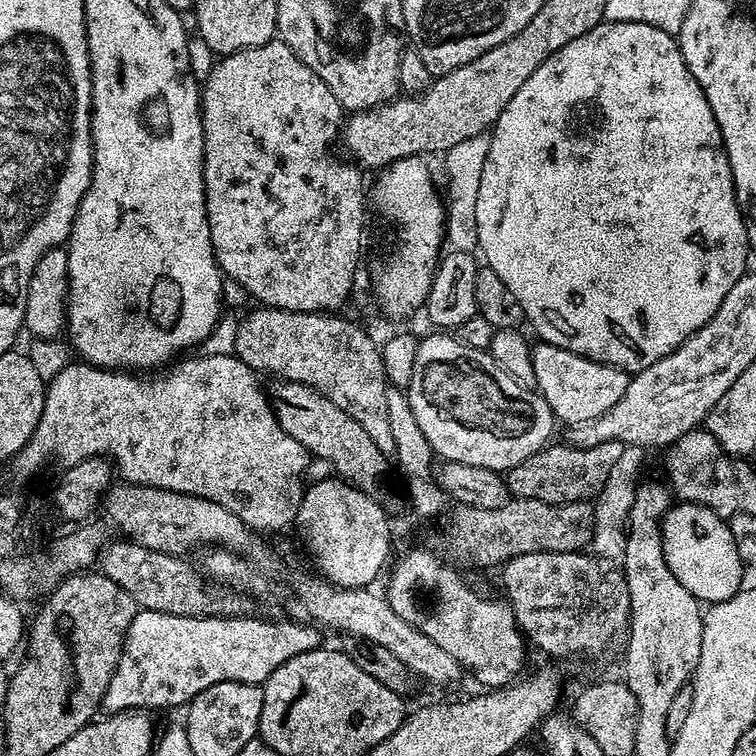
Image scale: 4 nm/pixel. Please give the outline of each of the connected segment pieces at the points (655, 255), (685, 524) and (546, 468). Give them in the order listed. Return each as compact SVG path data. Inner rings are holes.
M610 20L598 24L593 29L587 30L580 38L567 42L566 46L562 46L556 53L550 54L530 74L530 78L522 83L521 88L510 99L506 110L502 110L502 114L490 129L490 154L486 158L486 166L482 166L482 183L478 186L476 217L478 218L478 242L480 243L478 252L482 260L482 255L484 255L483 263L490 270L494 270L494 274L498 274L498 278L502 278L503 284L509 288L510 294L514 294L514 298L518 298L518 306L522 306L525 321L529 325L532 323L533 330L540 335L537 337L543 343L553 344L562 350L570 350L574 354L584 356L599 364L609 364L611 368L620 368L629 374L646 370L646 366L654 366L654 362L666 358L666 354L670 354L675 348L682 346L682 342L686 342L686 338L690 338L699 328L706 326L706 322L710 322L710 318L714 318L718 306L722 306L722 298L726 298L726 294L730 294L730 286L734 286L734 282L738 282L738 278L742 278L749 267L748 227L744 225L744 214L740 210L740 204L736 201L734 178L730 170L728 155L724 149L724 139L720 133L718 122L714 118L714 110L710 110L710 102L706 102L706 94L702 90L702 86L698 86L698 82L686 66L686 58L682 58L679 39L673 33L658 30L658 26L650 26L646 22L614 22Z
M673 503L660 524L660 541L670 574L690 590L694 599L705 605L717 604L741 591L746 569L738 558L727 519L714 514L714 510L697 504Z
M617 440L585 448L575 448L567 442L556 443L549 443L530 458L518 462L518 466L508 469L508 491L513 497L534 498L551 504L565 504L575 500L591 501L602 490L606 474L610 474L611 468L616 465L626 447Z

